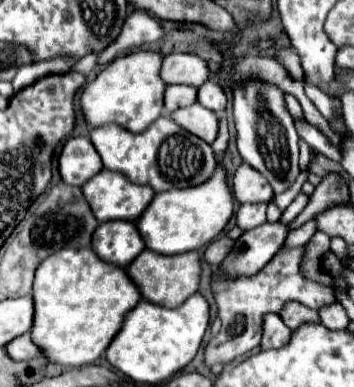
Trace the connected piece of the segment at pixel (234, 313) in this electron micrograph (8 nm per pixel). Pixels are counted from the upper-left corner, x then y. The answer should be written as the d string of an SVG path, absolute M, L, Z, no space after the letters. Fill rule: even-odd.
M296 247L290 251L280 249L258 275L234 279L230 283L216 283L216 287L212 287L216 303L218 303L218 315L222 319L222 329L204 347L206 367L212 367L216 363L226 365L232 359L236 359L238 355L244 355L250 349L258 347L260 335L262 335L262 315L280 313L282 303L294 299L294 301L304 303L310 309L320 309L326 303L334 303L334 295L330 293L330 289L326 289L324 285L306 281L300 275L300 271L298 271L300 255L302 255L302 247Z

